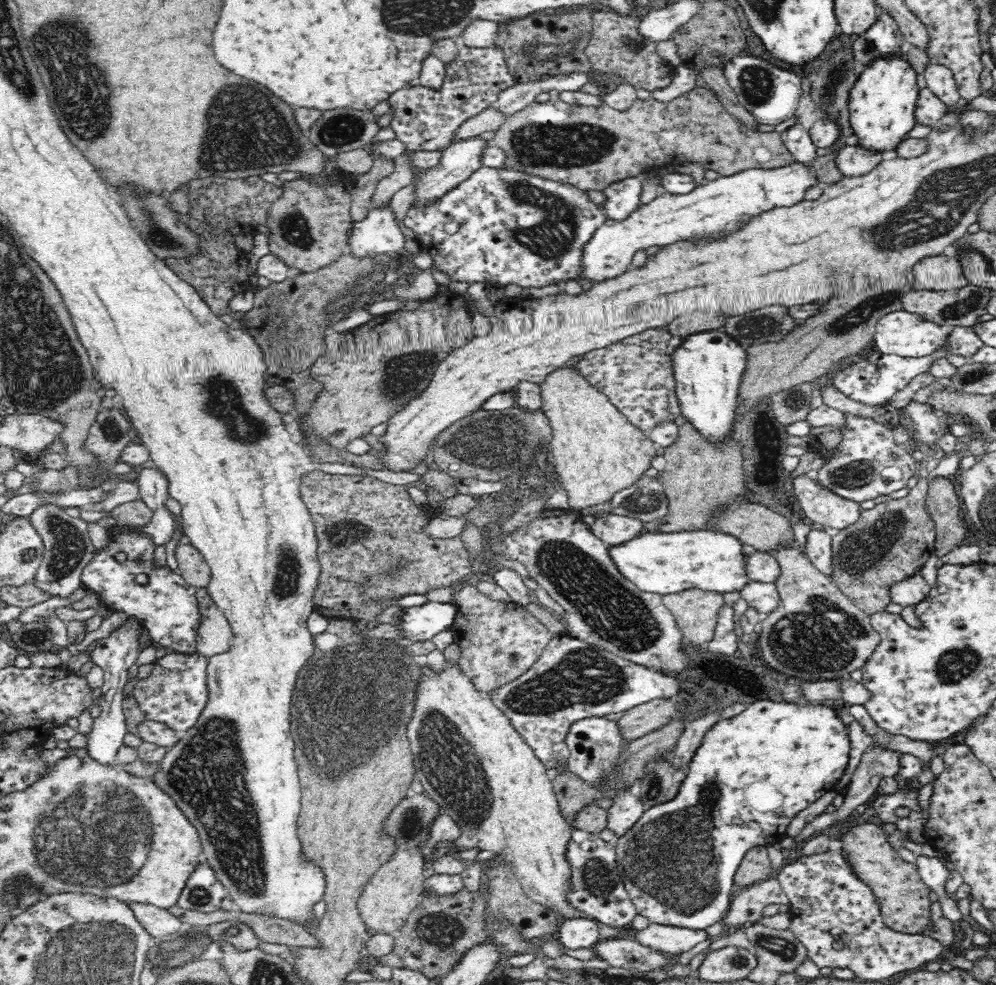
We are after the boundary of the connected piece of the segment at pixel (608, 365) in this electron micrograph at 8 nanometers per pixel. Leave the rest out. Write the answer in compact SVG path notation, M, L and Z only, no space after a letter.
M667 327L648 328L644 332L621 338L611 345L589 350L574 366L575 372L585 378L589 386L602 393L641 432L649 434L664 422L674 422L680 418L680 405L675 393L675 378L672 358L686 338L672 334Z

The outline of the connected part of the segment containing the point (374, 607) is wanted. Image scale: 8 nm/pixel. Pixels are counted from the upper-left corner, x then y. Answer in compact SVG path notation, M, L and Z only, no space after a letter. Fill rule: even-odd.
M314 469L302 478L301 494L315 522L317 557L321 564L321 574L319 576L319 585L314 594L313 606L316 612L320 612L322 616L326 616L327 618L340 618L343 620L354 618L361 622L378 620L378 616L380 616L386 608L390 608L390 606L394 604L394 600L398 600L398 598L408 596L409 594L428 594L428 592L438 590L438 588L455 589L477 570L477 565L470 558L469 552L465 549L463 540L460 536L440 539L432 537L426 533L426 528L428 527L428 524L430 524L430 520L443 514L442 508L436 508L436 506L432 508L430 505L428 508L424 508L424 506L416 506L412 494L408 492L408 485L390 484L388 482L380 481L368 474L329 474L323 470Z

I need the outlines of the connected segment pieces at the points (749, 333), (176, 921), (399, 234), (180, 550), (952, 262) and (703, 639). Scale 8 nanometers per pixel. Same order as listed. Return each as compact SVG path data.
M774 305L726 320L725 333L745 349L764 342L780 342L805 324L788 314L788 307Z
M132 902L128 905L132 907L136 919L153 939L165 939L176 932L192 928L192 925L182 922L178 916L170 914L167 909L144 903Z
M390 204L370 210L368 217L353 222L349 231L350 254L370 256L370 254L391 254L402 257L406 254L406 236L396 222L396 212Z
M192 544L175 548L177 558L177 572L196 589L205 588L211 580L211 570L209 564L204 560L202 553Z
M948 256L924 258L914 266L915 290L958 290L969 284L960 262Z
M700 588L662 594L662 603L674 615L685 640L693 646L707 645L714 638L720 610L726 605L722 594Z

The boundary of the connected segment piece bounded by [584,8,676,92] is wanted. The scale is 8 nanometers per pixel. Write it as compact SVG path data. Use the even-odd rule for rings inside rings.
M594 9L592 11L592 38L588 42L584 52L592 61L595 70L602 74L614 74L621 77L622 82L632 84L636 90L646 89L650 92L656 89L664 88L670 84L675 74L675 65L664 60L658 53L655 43L643 36L637 31L638 14L620 14L611 9Z

